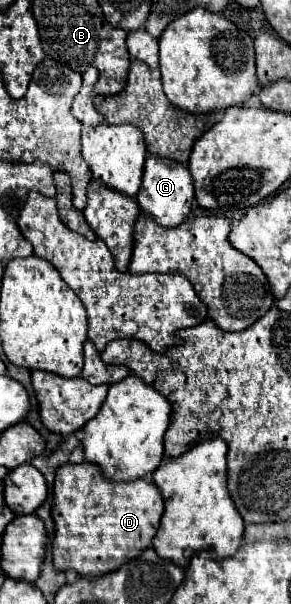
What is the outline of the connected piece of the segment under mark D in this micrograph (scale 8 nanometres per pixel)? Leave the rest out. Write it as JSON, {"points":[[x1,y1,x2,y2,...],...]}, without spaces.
{"points":[[88,461,80,465,66,463,58,467,54,481,54,505,52,505,52,519,56,525,56,535,52,545,56,569,62,571,74,569,78,571,78,575,84,577,98,577,118,569,126,561,138,557,140,549,152,545,152,537,160,525,162,513,164,513,164,499,160,489,150,477,142,477,134,481,108,479,98,465]]}

